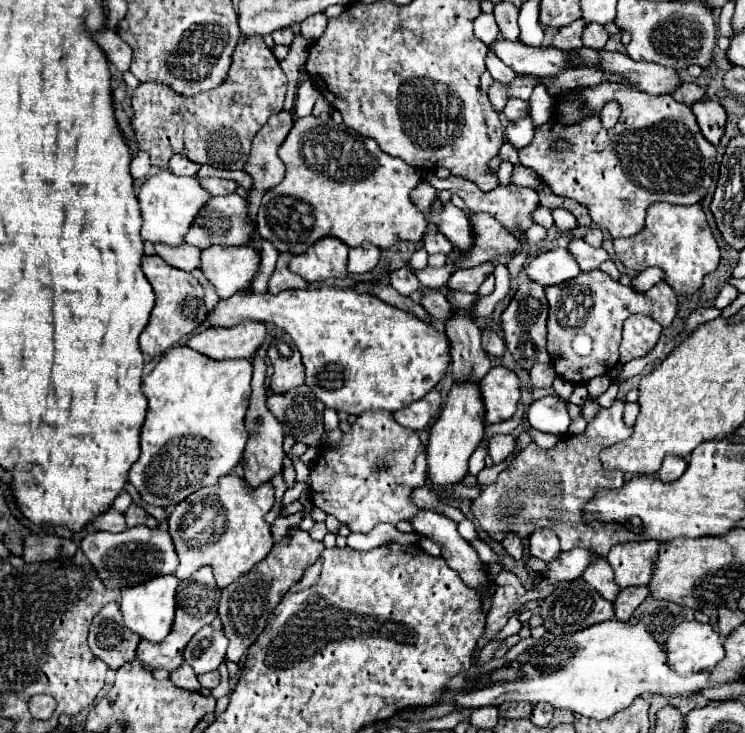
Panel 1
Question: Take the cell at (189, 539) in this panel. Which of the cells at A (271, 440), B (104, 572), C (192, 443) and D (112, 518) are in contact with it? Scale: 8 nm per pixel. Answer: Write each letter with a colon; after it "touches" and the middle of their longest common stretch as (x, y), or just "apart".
A: touches (256, 484)
B: touches (175, 549)
C: touches (199, 489)
D: apart

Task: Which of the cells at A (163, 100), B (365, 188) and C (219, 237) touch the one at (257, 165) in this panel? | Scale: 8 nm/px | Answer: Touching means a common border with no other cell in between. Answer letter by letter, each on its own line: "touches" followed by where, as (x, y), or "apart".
A: touches (256, 133)
B: touches (284, 167)
C: touches (246, 213)

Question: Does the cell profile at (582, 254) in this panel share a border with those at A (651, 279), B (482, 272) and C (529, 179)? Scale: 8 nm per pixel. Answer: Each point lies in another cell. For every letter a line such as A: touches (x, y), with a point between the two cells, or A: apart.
A: apart
B: apart
C: apart

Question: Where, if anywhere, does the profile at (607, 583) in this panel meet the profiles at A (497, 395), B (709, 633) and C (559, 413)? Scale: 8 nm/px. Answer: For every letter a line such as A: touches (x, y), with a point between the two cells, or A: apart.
A: apart
B: apart
C: apart

